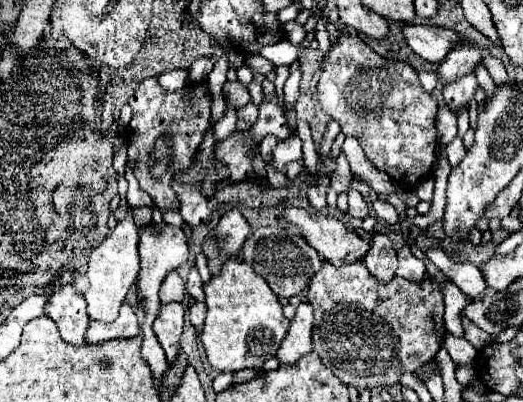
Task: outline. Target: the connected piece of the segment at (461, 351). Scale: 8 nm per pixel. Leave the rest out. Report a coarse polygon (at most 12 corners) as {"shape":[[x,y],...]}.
{"shape":[[445,333],[443,347],[453,363],[475,365],[477,349],[463,337]]}

